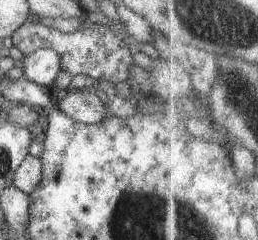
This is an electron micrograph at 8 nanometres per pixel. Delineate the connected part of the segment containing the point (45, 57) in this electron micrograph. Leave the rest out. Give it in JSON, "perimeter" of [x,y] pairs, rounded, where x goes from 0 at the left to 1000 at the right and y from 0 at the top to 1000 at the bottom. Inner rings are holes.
{"perimeter":[[[155,204],[89,246],[93,321],[132,350],[198,363],[236,288],[236,233],[202,204]]]}

